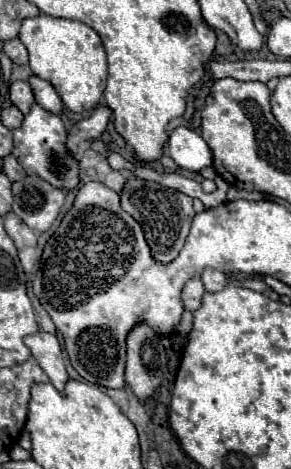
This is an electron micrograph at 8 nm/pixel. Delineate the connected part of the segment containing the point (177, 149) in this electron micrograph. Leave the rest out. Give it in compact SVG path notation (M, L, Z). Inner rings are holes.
M175 128L167 140L167 152L185 170L199 172L205 166L213 164L213 156L205 140L189 130L189 128Z

